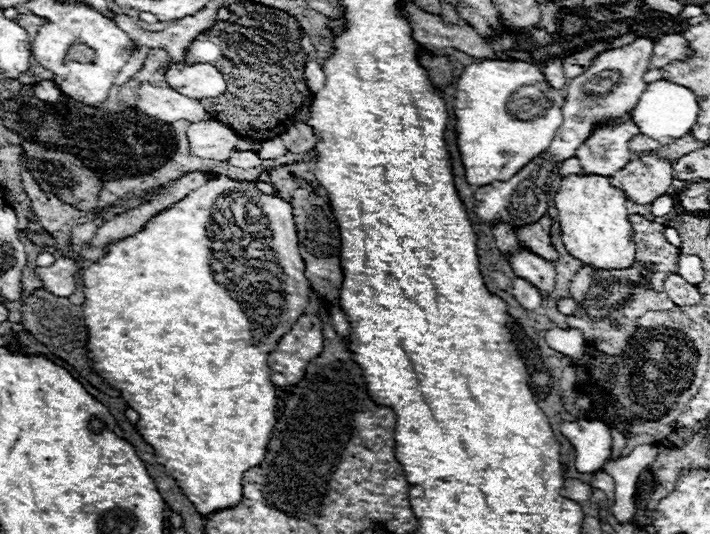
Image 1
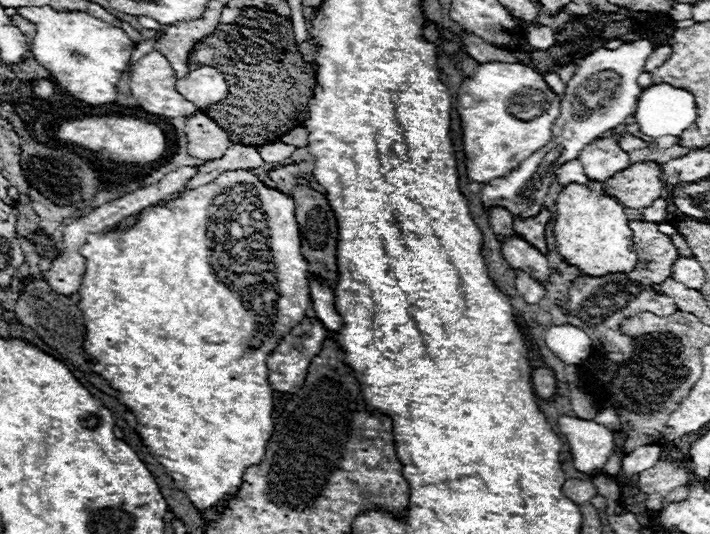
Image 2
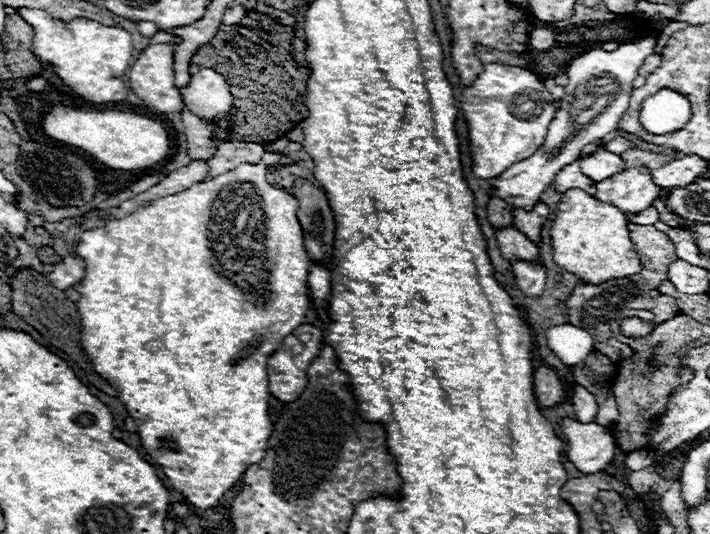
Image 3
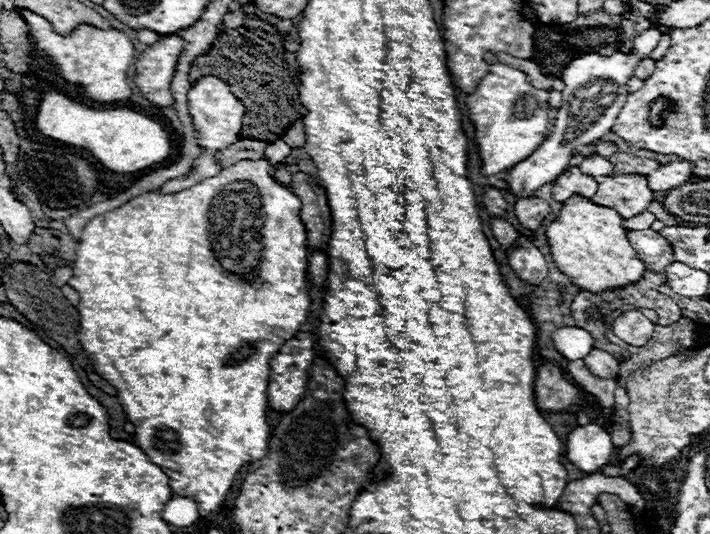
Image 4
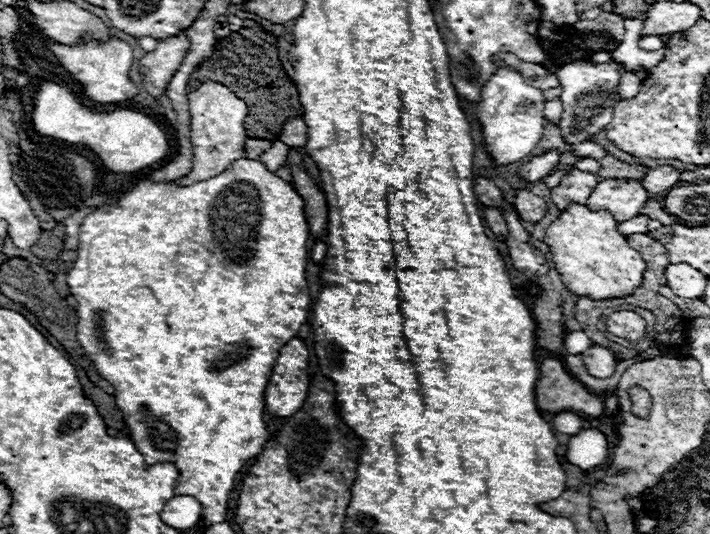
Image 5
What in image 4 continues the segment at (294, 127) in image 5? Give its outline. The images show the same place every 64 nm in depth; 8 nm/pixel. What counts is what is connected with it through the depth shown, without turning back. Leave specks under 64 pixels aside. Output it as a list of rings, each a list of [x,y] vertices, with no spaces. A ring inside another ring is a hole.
[[[294,122],[290,128],[288,128],[288,132],[282,136],[282,140],[288,144],[288,146],[292,146],[292,148],[300,148],[302,144],[304,144],[304,128],[302,128],[302,124],[300,122]]]

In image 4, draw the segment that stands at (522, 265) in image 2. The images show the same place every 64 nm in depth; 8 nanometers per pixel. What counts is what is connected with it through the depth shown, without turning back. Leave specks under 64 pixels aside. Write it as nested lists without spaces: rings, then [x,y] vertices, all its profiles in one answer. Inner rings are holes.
[[[490,218],[490,228],[492,228],[496,240],[500,242],[500,248],[506,250],[506,252],[512,248],[512,244],[514,244],[514,242],[518,240],[518,236],[520,236],[520,232],[518,232],[510,222],[506,222],[506,220],[502,220],[502,218]]]

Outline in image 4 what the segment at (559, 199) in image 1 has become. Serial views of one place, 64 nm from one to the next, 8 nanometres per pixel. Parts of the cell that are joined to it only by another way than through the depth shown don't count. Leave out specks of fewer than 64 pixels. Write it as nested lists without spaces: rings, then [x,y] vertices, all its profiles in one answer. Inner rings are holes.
[[[572,194],[562,204],[558,218],[546,230],[546,238],[558,270],[570,276],[580,290],[590,292],[600,292],[610,286],[626,286],[640,280],[644,272],[644,262],[630,246],[622,222],[624,218],[616,210],[592,204],[580,194]]]

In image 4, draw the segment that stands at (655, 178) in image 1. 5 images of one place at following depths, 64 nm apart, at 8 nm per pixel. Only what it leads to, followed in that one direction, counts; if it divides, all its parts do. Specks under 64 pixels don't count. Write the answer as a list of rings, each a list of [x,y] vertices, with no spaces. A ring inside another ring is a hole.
[[[618,174],[598,182],[598,190],[590,200],[594,204],[614,208],[622,218],[630,218],[648,208],[654,200],[654,192],[648,188],[646,176]]]

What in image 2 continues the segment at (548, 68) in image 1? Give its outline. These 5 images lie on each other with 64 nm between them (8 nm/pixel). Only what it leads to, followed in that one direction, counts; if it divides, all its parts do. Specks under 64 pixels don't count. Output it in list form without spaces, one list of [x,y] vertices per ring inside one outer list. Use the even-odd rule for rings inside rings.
[[[550,70],[550,72],[546,72],[546,74],[544,74],[544,80],[546,80],[546,84],[548,84],[556,94],[562,94],[564,88],[566,88],[566,84],[562,82],[562,78],[558,76],[558,70]]]

